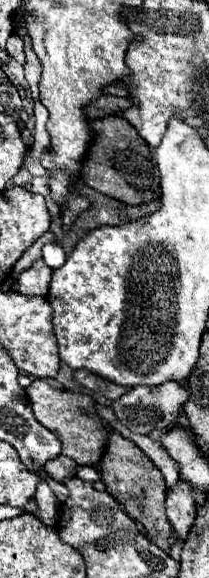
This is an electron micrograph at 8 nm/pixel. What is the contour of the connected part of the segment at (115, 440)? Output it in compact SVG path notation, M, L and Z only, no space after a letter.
M110 432L106 452L100 462L100 476L106 484L106 492L124 508L124 512L140 524L142 534L154 542L164 552L170 552L174 542L178 540L176 534L172 534L172 524L166 518L164 512L164 500L166 500L166 482L160 470L154 470L154 462L130 440L122 438L118 432Z

